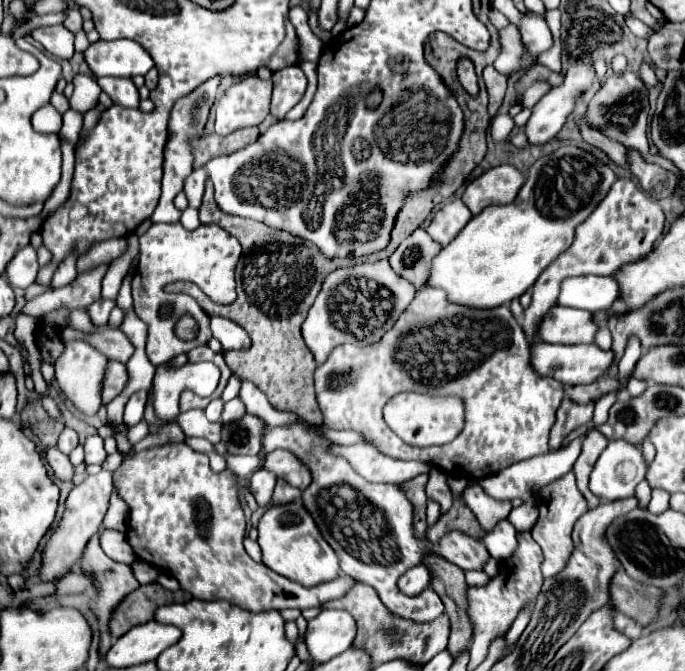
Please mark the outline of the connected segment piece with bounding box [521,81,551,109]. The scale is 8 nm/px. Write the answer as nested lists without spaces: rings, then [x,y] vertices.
[[[535,81],[525,93],[523,93],[523,99],[521,99],[521,105],[525,109],[533,109],[535,103],[551,89],[551,85],[547,85],[547,81]]]

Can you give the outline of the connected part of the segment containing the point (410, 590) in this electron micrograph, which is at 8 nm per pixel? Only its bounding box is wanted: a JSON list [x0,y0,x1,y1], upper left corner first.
[397,565,429,595]

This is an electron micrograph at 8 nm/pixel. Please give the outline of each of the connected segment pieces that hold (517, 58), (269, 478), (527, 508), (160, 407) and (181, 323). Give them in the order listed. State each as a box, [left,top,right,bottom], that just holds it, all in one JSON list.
[[493,25,527,75],[249,469,277,507],[507,501,539,533],[153,363,219,423],[175,315,199,341]]

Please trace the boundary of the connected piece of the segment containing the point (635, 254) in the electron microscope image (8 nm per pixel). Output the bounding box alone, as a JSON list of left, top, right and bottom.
[523,179,665,339]

